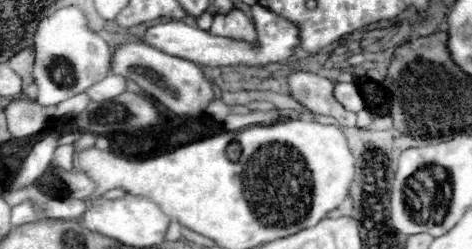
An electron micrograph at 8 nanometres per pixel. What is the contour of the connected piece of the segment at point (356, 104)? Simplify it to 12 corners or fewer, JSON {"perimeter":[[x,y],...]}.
{"perimeter":[[337,83],[335,97],[347,111],[361,111],[365,103],[355,83]]}

